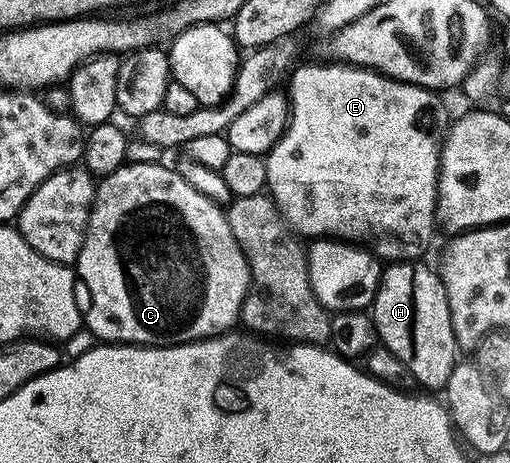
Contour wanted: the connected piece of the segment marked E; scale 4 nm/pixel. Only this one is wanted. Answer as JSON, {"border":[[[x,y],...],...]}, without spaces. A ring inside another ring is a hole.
{"border":[[[333,60],[322,62],[314,62],[311,66],[300,68],[298,66],[289,75],[289,122],[282,138],[265,155],[267,166],[265,189],[291,229],[307,239],[341,238],[347,242],[356,242],[373,250],[379,259],[390,262],[421,259],[422,253],[429,248],[430,241],[434,238],[434,226],[436,227],[438,216],[438,171],[442,164],[442,143],[446,131],[452,125],[452,114],[446,111],[446,106],[442,103],[443,95],[416,84],[397,82],[387,74],[377,74],[374,70],[366,70],[362,66],[352,66]]]}

